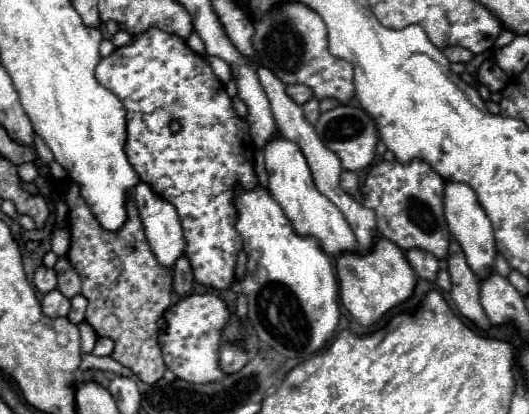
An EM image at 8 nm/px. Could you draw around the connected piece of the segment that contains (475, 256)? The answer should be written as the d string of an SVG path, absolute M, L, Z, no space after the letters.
M445 182L445 194L443 194L443 206L445 206L445 220L449 226L451 236L461 244L467 264L477 272L479 278L485 278L491 272L491 264L495 260L495 238L493 238L493 226L483 214L483 208L479 206L479 200L475 198L475 192L471 186L463 182Z

